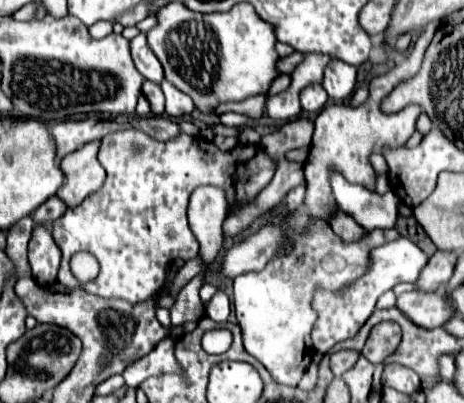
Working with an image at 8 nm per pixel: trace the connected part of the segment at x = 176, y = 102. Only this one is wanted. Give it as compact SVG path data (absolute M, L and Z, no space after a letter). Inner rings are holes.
M163 81L161 87L163 87L163 93L165 93L165 113L169 117L181 119L181 117L187 117L195 109L193 101L185 93L177 91L171 83Z

